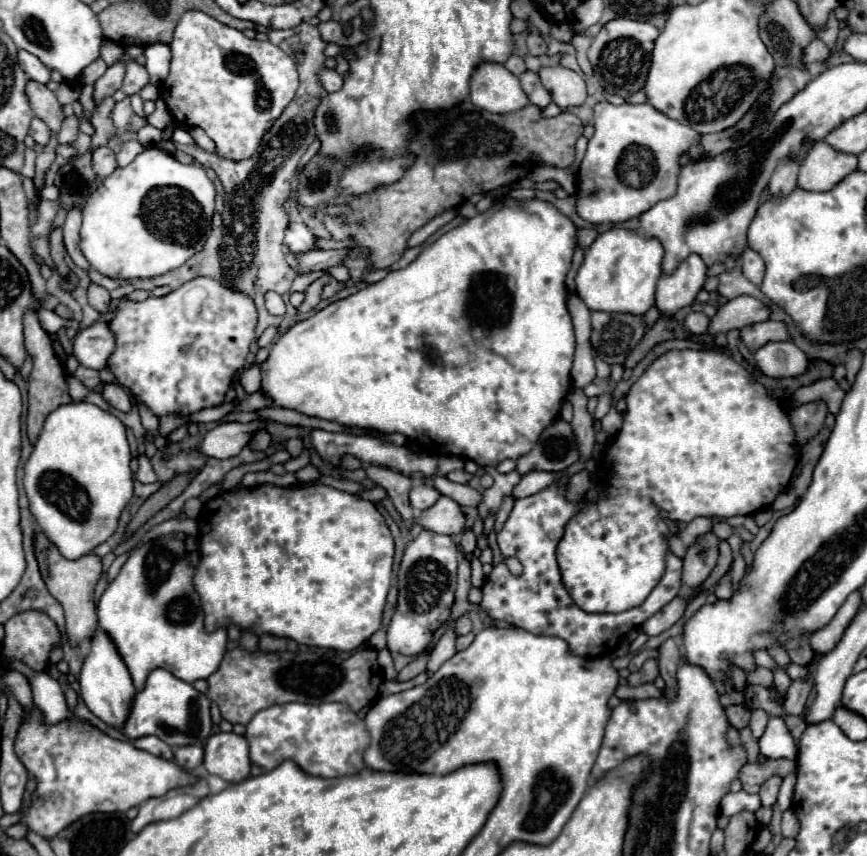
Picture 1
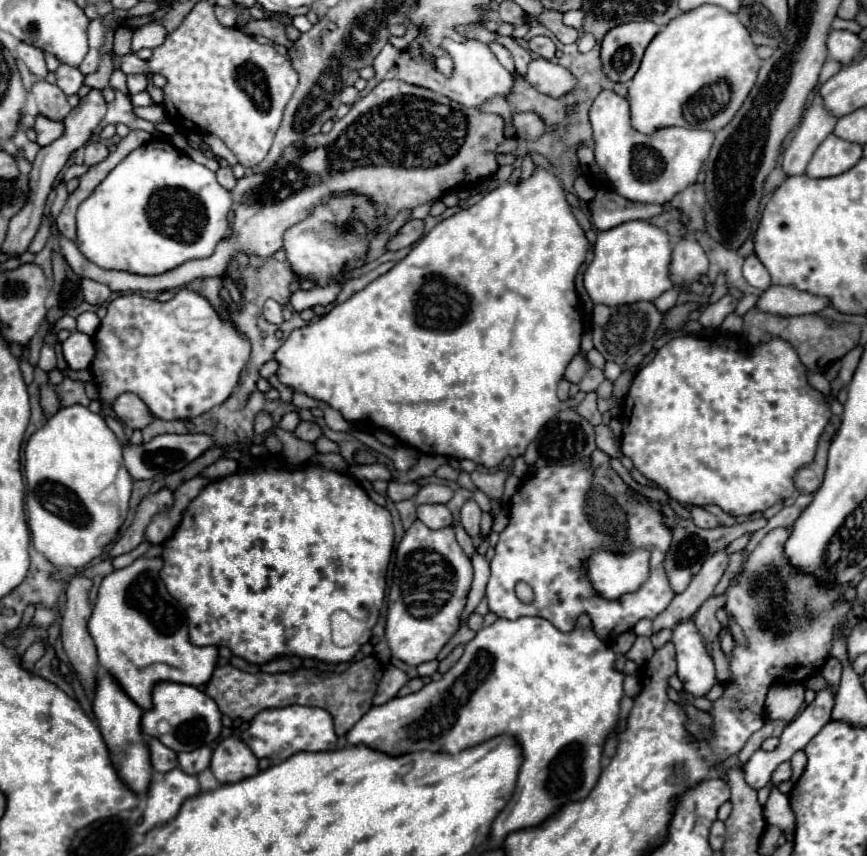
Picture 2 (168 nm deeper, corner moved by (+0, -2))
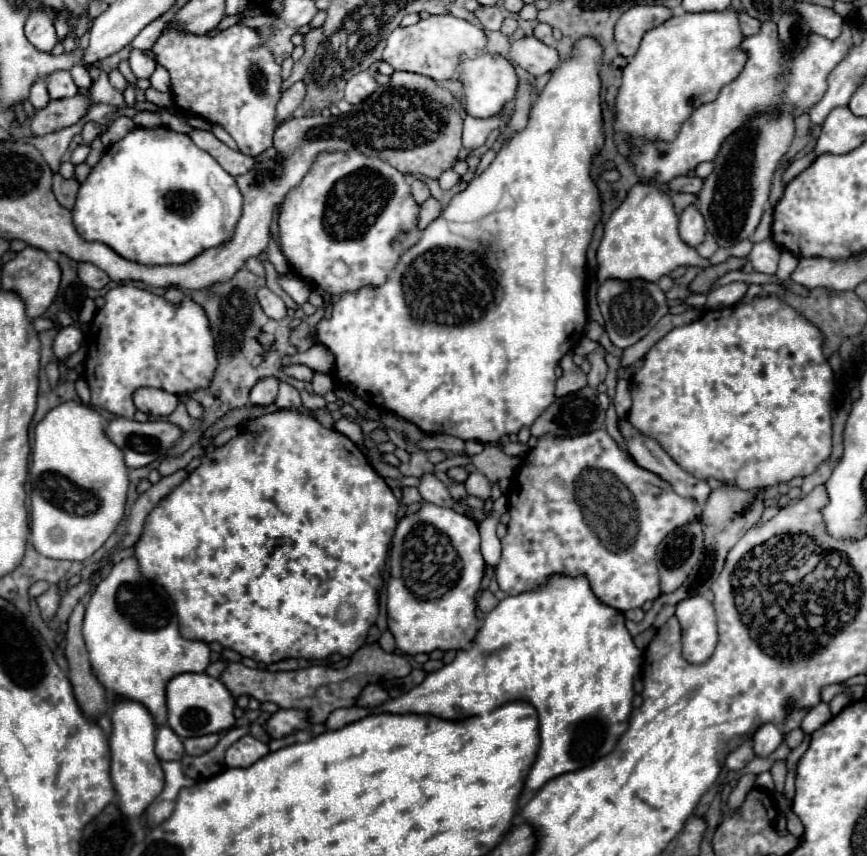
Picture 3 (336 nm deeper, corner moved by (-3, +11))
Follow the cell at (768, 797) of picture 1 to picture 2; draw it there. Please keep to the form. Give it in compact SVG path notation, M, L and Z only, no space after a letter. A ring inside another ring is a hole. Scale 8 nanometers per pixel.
M783 762L777 766L777 770L773 772L771 776L771 784L779 784L779 782L785 782L791 778L791 762Z

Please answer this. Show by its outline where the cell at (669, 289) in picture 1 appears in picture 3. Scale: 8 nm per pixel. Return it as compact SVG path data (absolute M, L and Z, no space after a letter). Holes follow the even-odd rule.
M694 205L688 207L688 209L684 209L684 213L680 215L678 231L680 231L682 241L684 241L686 245L690 245L690 247L698 247L698 245L704 241L706 227L704 227L702 215L698 213L698 209L696 209Z

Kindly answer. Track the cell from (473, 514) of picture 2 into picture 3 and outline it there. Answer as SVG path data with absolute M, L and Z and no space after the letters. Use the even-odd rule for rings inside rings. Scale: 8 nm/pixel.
M478 471L470 473L470 477L466 479L464 485L466 485L468 495L472 495L472 497L478 497L482 501L486 501L490 497L490 485L488 485L486 477L482 473L478 473Z

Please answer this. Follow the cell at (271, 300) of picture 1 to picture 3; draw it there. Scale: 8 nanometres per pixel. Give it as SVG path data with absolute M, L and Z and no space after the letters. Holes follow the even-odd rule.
M262 287L258 291L258 301L260 301L260 305L268 317L272 317L272 319L284 319L286 317L284 301L276 293L272 293L268 287Z

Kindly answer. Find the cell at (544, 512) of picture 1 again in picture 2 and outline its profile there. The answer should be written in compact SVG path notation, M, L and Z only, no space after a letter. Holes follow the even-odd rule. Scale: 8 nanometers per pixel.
M591 458L567 466L537 468L521 482L521 488L511 498L509 524L501 532L491 560L491 578L487 584L489 610L509 620L541 616L561 632L573 630L579 614L587 612L603 642L613 642L641 618L653 620L661 614L675 596L667 586L667 578L663 578L663 554L667 554L673 532L663 522L665 516L661 510L637 500L635 494L637 492L629 488L611 466L593 468ZM585 502L591 502L591 510L599 510L597 528L587 520ZM597 548L605 548L613 554L627 554L637 548L647 550L651 554L649 578L635 592L623 594L619 600L601 598L593 590L585 566ZM521 580L535 592L531 604L523 604L515 596L515 584Z

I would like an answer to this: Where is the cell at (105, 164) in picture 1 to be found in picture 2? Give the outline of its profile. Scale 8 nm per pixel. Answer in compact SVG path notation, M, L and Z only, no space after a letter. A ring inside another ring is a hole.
M89 142L85 146L85 164L95 166L103 158L107 158L107 154L109 154L109 150L107 150L107 146L103 142Z

